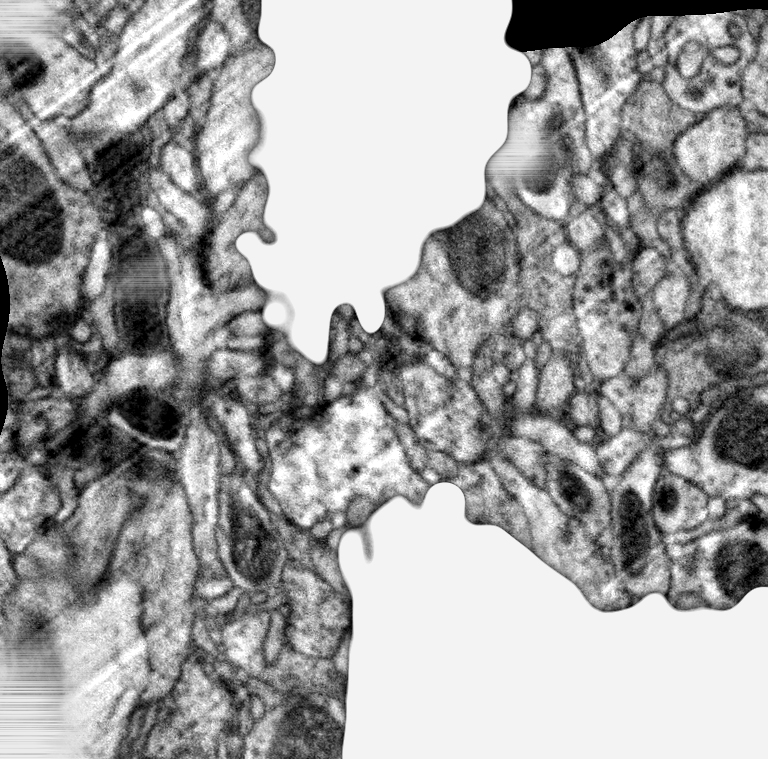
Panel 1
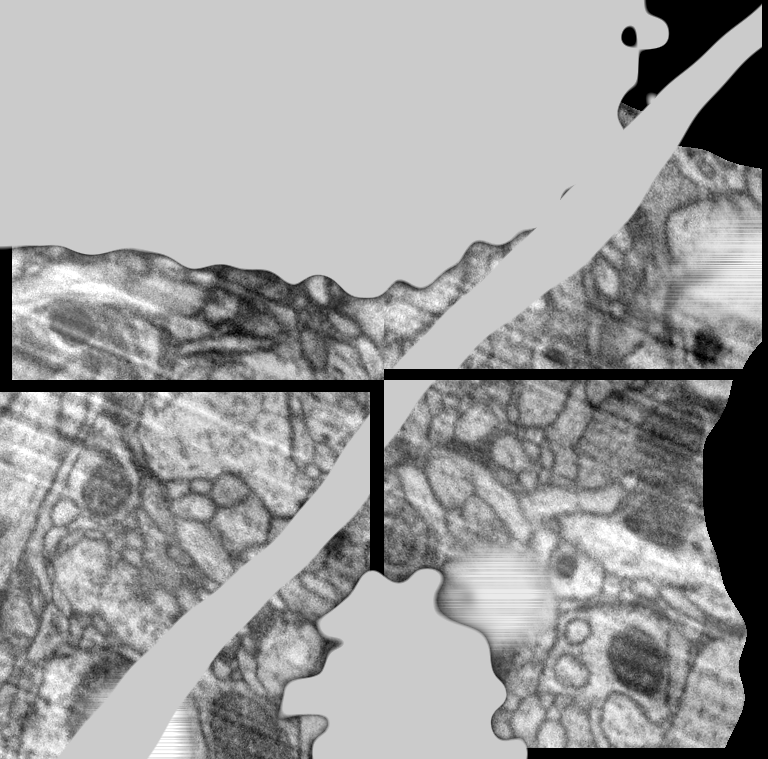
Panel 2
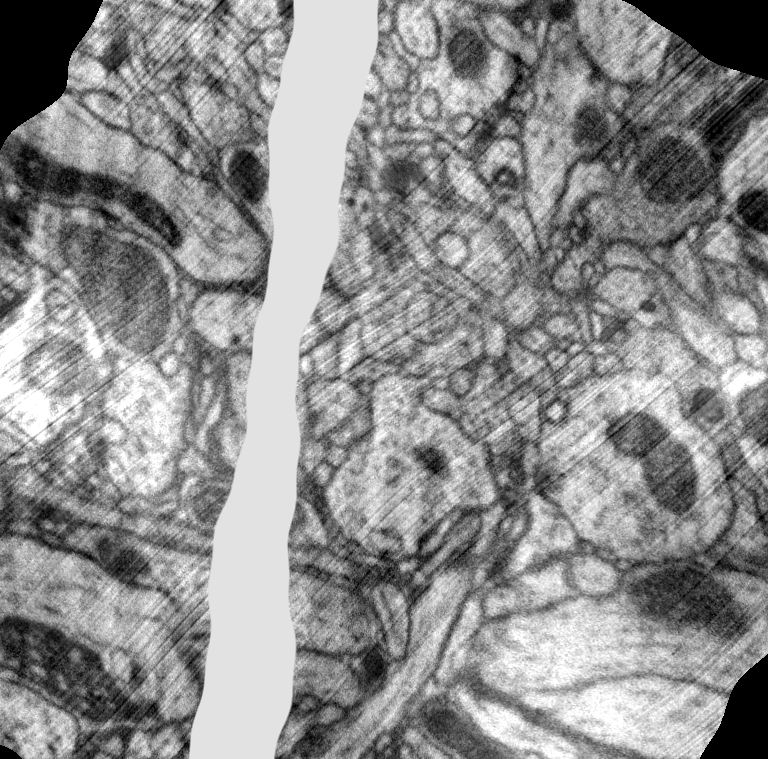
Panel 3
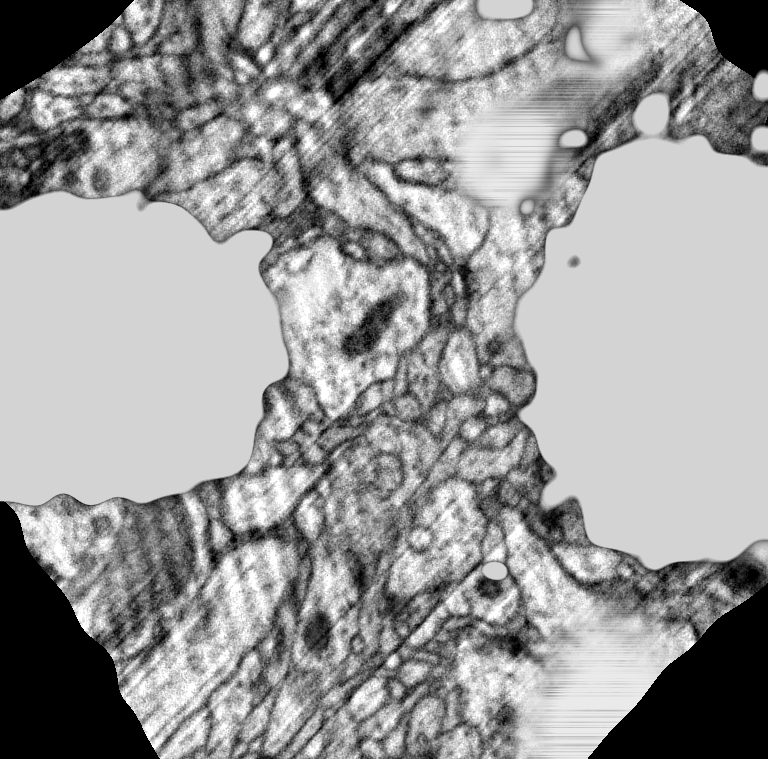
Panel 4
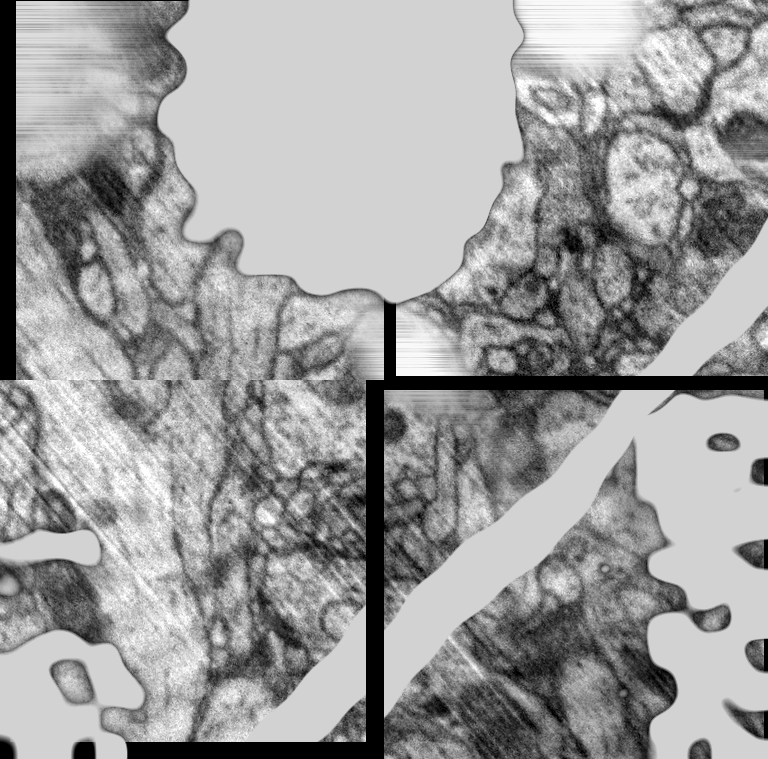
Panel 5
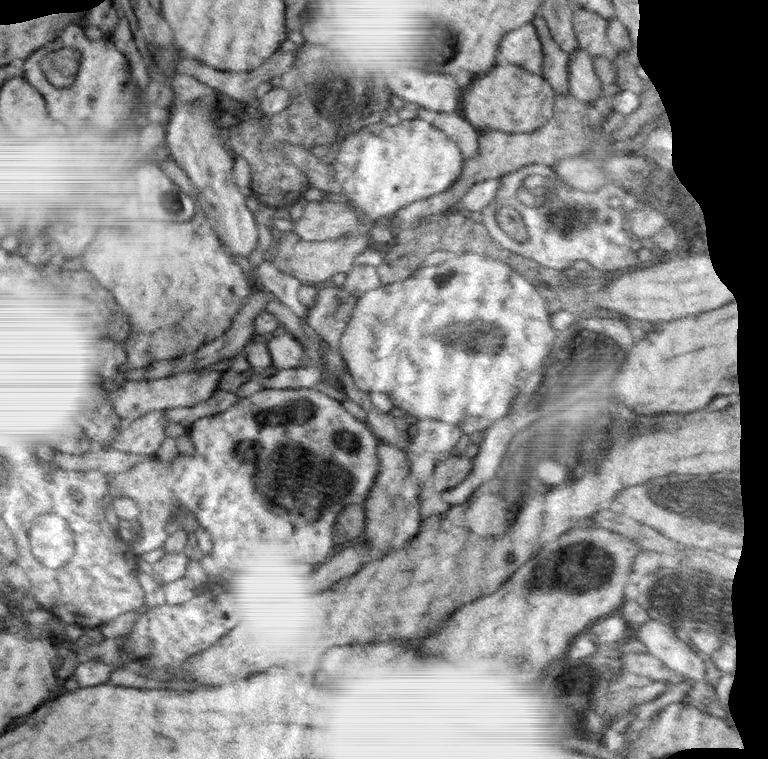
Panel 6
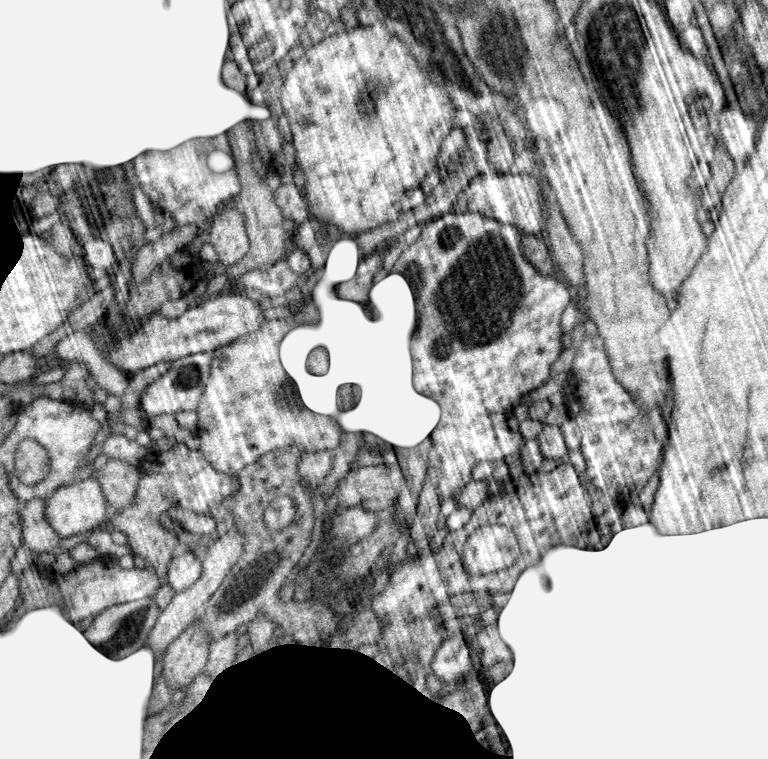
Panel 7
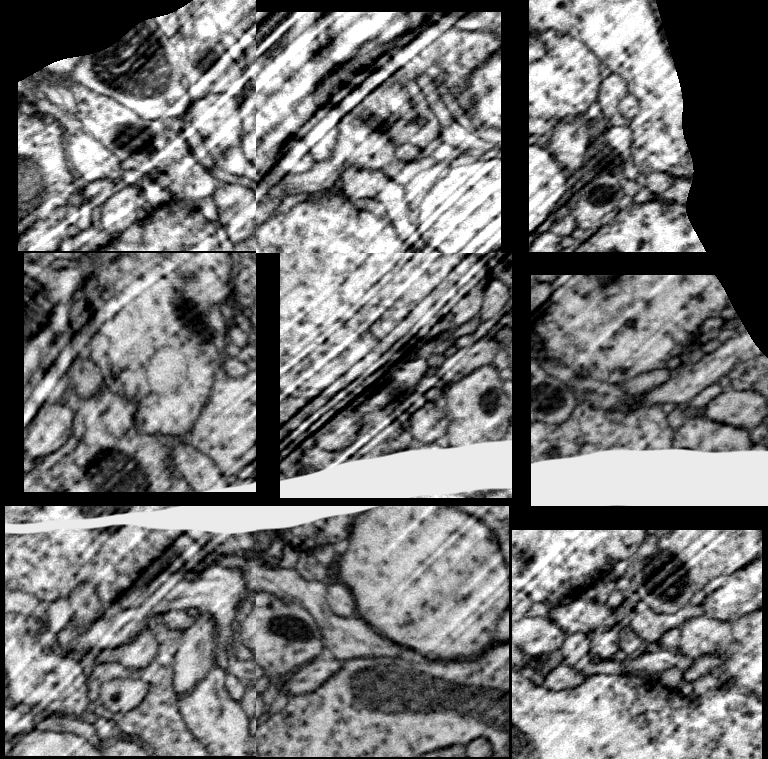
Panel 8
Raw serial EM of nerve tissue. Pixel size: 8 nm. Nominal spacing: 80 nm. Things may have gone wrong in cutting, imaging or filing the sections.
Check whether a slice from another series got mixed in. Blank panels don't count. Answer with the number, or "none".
8

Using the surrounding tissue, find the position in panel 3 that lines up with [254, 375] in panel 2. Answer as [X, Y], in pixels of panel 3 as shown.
[431, 497]

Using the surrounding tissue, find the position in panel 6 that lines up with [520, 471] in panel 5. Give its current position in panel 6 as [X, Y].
[176, 344]

